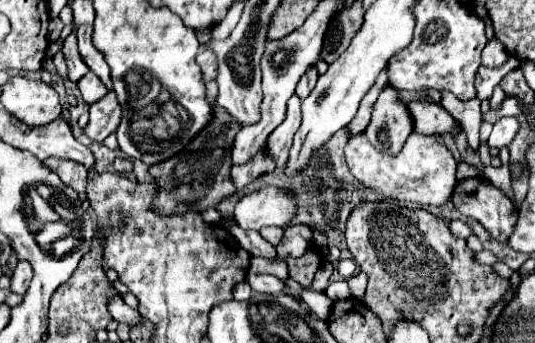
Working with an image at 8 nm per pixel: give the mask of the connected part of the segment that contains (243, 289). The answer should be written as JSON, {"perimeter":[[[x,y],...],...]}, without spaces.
{"perimeter":[[[241,281],[233,287],[233,299],[237,301],[248,301],[252,295],[252,289],[247,281]]]}

